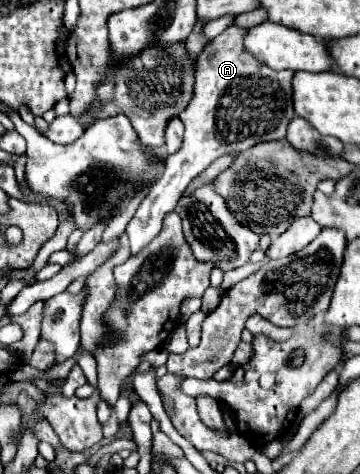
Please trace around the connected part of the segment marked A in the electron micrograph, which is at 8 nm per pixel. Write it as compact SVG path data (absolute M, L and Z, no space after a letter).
M228 26L200 52L194 72L194 94L184 112L180 112L180 120L186 126L184 142L178 152L166 156L164 172L152 184L126 228L132 254L140 252L160 232L164 214L174 210L190 180L204 172L216 158L248 150L258 142L286 138L286 128L294 118L290 84L294 72L276 72L260 64L242 48L242 36L242 28Z

